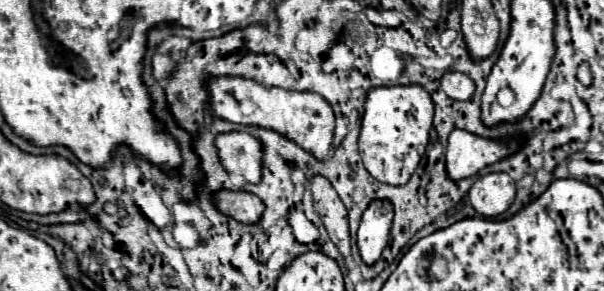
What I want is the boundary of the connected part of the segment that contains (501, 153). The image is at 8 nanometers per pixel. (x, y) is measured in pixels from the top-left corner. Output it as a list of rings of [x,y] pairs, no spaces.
[[[453,130],[447,144],[447,176],[451,180],[471,178],[485,166],[511,156],[517,148],[519,140],[495,142],[467,130]]]

